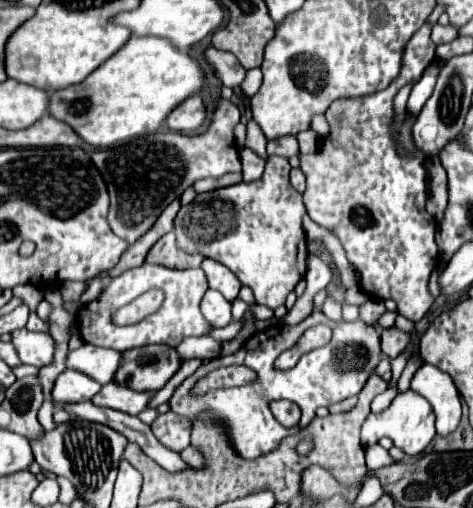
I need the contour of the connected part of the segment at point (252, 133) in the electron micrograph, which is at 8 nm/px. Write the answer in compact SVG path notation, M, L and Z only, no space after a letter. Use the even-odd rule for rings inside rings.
M254 120L248 122L246 146L248 146L252 152L256 152L260 158L268 160L268 154L266 154L266 136L262 136L262 130L254 124Z

